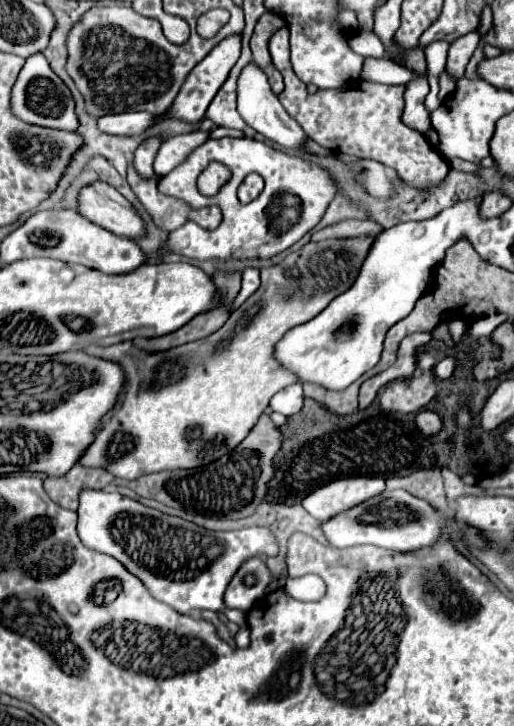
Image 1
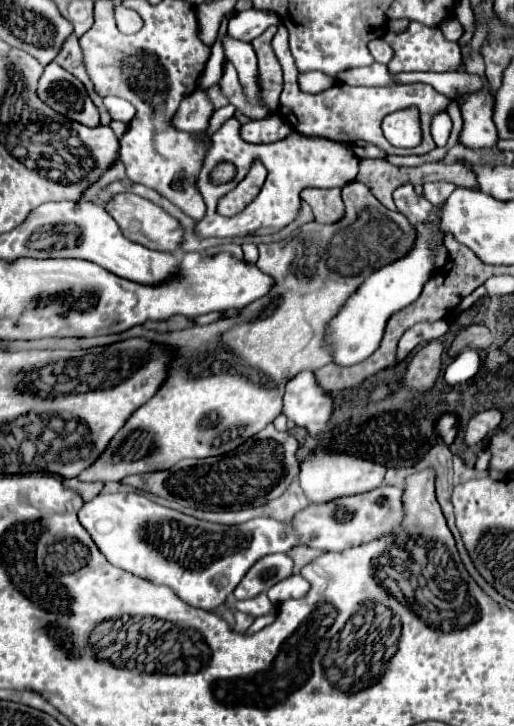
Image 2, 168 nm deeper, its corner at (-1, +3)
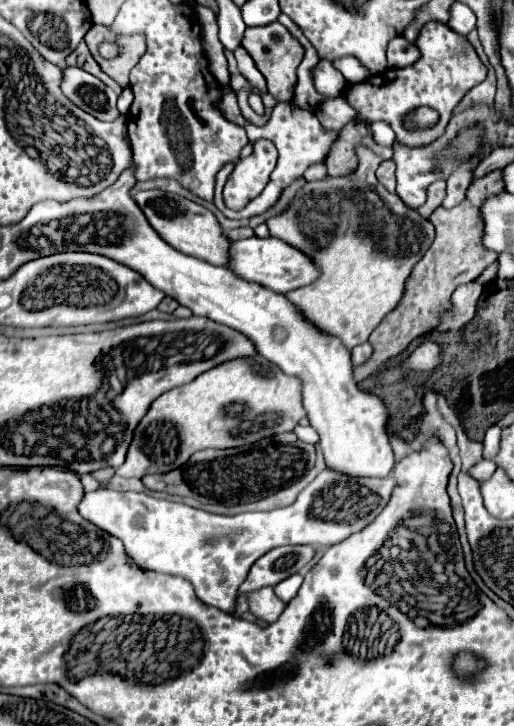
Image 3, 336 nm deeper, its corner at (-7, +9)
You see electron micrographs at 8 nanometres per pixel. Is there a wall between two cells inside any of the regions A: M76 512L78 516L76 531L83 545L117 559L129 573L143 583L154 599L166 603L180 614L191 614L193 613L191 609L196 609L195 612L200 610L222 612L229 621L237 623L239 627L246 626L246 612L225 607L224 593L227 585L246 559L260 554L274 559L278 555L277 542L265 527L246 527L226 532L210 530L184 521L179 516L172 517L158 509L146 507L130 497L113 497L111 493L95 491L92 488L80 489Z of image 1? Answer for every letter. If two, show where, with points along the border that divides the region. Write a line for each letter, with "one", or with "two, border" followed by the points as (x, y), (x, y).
A: one

